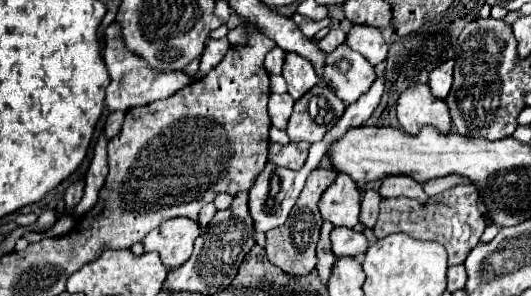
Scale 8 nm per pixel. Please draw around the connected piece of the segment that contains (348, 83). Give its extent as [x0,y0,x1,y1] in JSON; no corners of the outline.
[324,45,376,105]

